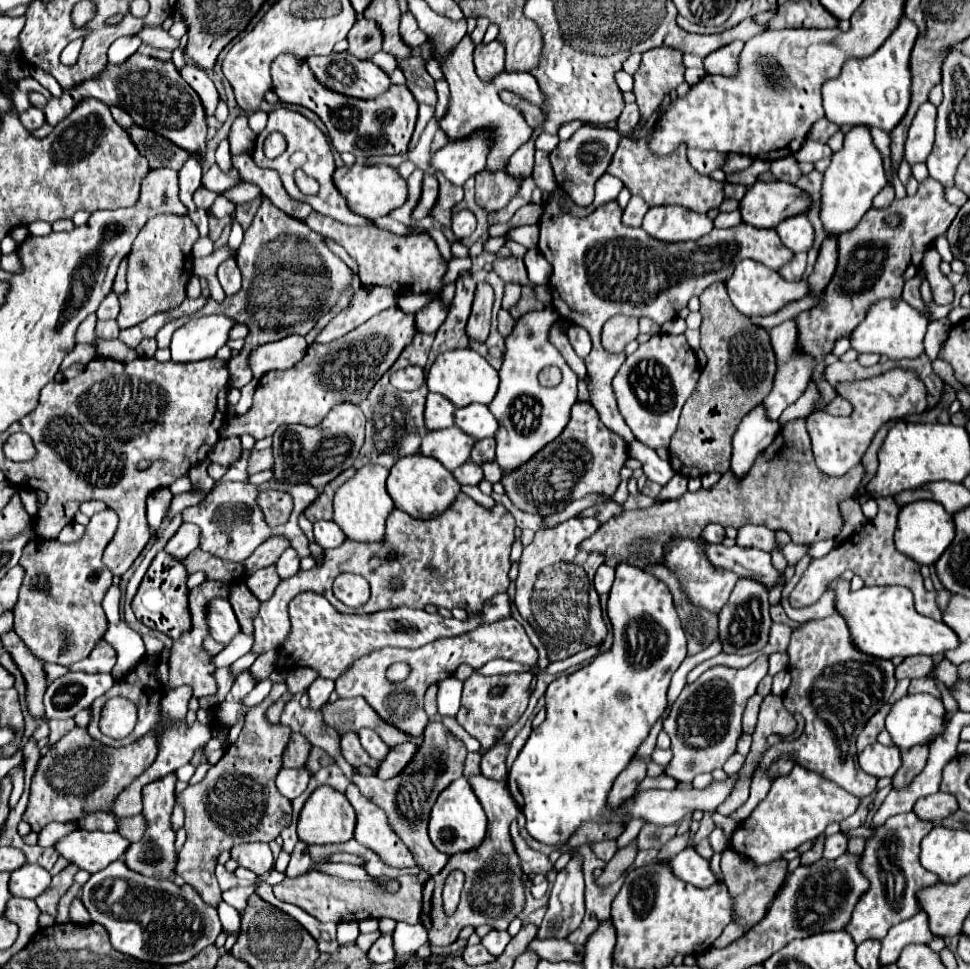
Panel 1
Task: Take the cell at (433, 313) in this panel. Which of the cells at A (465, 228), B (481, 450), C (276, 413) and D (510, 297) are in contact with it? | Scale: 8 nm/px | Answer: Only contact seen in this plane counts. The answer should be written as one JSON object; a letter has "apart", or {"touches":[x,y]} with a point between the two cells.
{"A":"apart","B":"apart","C":{"touches":[414,324]},"D":"apart"}

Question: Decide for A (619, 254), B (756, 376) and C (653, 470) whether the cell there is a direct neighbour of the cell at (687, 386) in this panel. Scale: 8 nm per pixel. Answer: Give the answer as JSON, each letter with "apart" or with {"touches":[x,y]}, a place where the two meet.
{"A":{"touches":[617,403]},"B":{"touches":[683,405]},"C":{"touches":[646,444]}}

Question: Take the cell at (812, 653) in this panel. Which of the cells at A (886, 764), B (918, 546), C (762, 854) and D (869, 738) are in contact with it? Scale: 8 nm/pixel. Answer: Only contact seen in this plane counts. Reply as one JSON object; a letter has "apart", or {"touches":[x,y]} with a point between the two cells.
{"A":{"touches":[863,769]},"B":"apart","C":{"touches":[829,779]},"D":{"touches":[864,727]}}

